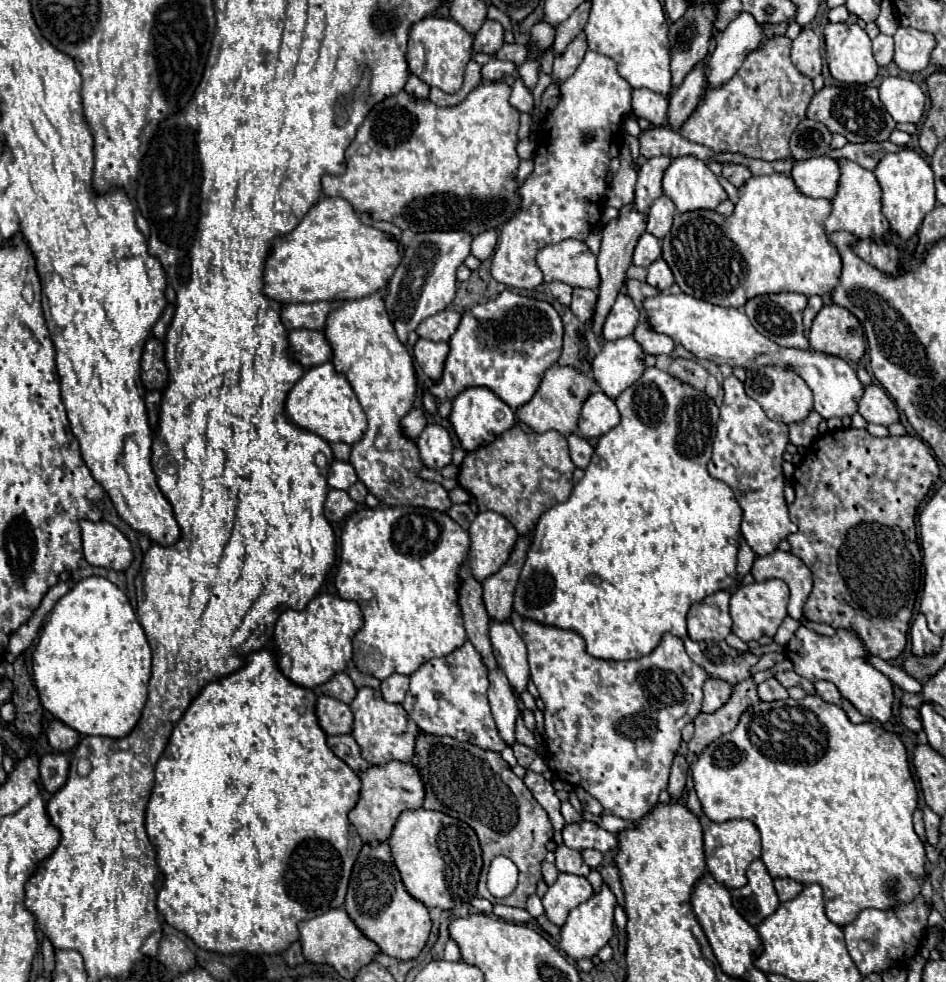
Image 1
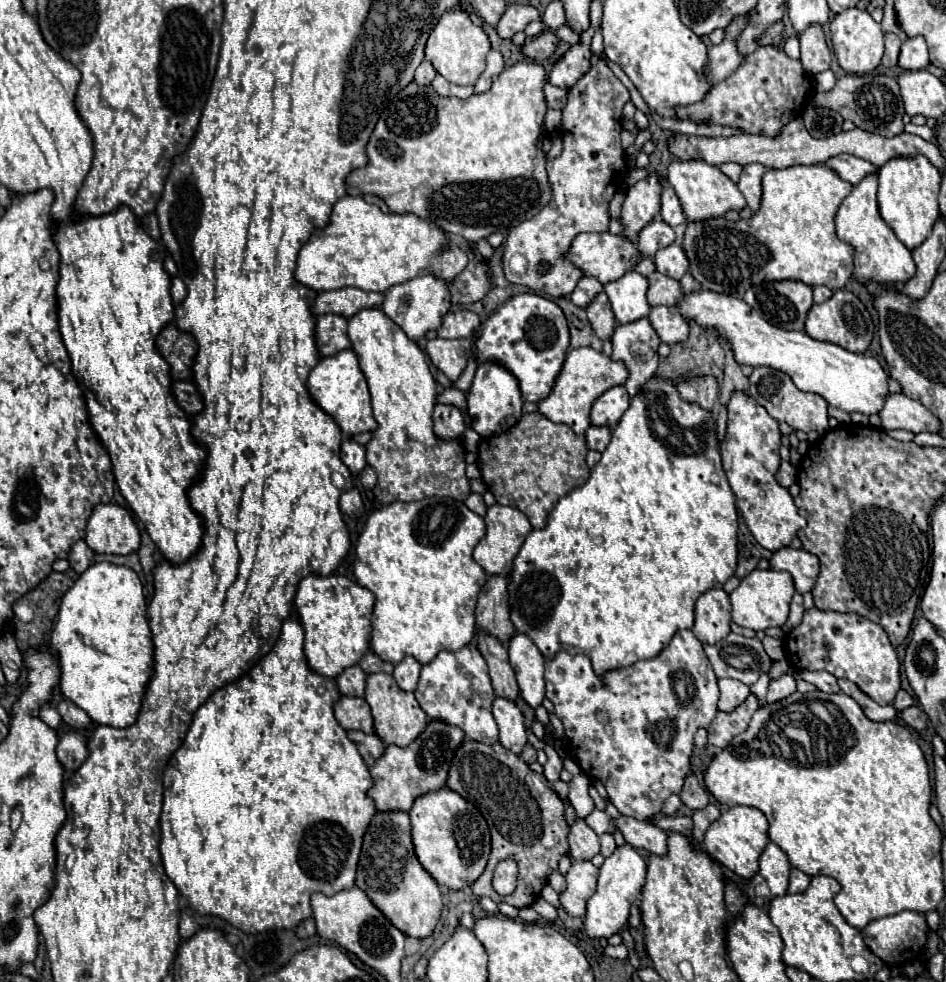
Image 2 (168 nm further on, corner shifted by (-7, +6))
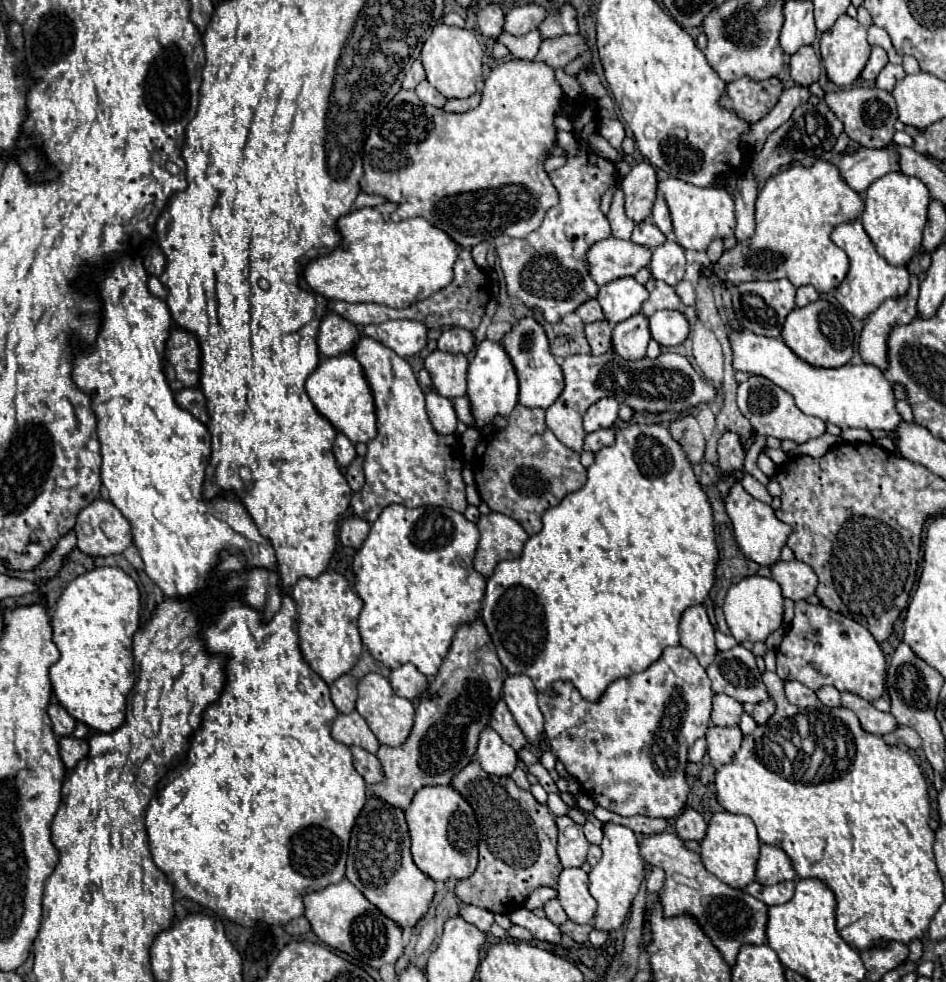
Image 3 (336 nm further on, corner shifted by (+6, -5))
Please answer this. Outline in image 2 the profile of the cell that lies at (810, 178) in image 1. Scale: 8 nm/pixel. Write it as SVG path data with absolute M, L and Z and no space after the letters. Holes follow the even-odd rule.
M839 154L833 156L825 162L825 166L829 170L833 170L841 180L849 182L849 184L859 184L859 180L863 180L863 176L867 176L867 172L875 172L877 166L873 166L867 160L861 160L857 156L851 154Z

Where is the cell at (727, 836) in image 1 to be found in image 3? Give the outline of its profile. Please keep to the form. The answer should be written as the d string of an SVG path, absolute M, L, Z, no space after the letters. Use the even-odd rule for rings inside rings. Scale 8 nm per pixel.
M728 811L714 813L708 823L708 833L700 843L704 867L730 887L746 887L756 879L756 861L760 855L760 839L754 821L748 815L734 815Z

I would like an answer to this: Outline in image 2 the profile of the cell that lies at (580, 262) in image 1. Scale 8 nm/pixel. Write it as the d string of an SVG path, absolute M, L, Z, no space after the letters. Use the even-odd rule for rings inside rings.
M599 232L599 234L577 234L571 242L571 248L567 250L565 258L579 270L585 272L585 276L597 278L603 286L609 282L619 280L629 268L635 266L639 258L637 244L631 244L623 240L621 236L613 236L609 232Z

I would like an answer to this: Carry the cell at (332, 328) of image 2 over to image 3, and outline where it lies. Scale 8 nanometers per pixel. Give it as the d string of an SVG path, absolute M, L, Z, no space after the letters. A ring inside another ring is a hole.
M328 313L318 331L318 351L324 357L336 357L352 351L358 339L360 331L354 323L336 313Z

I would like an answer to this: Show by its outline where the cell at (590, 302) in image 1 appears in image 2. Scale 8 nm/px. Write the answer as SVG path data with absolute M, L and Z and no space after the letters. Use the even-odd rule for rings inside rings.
M599 292L589 302L589 306L585 310L587 310L587 318L589 318L595 334L601 340L609 340L613 336L613 330L615 330L615 318L613 318L613 312L611 312L611 304L607 300L607 294Z

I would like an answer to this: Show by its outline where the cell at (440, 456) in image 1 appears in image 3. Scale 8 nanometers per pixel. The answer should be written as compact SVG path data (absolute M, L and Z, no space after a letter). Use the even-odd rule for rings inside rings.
M428 391L426 393L426 411L430 415L430 421L434 425L434 429L440 435L450 435L456 431L456 411L452 405L452 399L438 395L436 391Z

